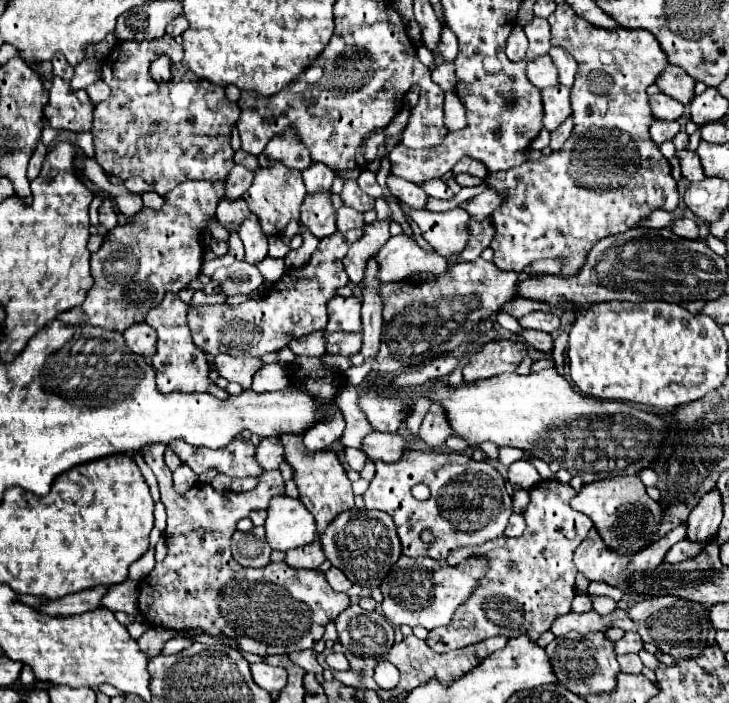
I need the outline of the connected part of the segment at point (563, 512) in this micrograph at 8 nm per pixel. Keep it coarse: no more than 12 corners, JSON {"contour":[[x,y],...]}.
{"contour":[[558,480],[530,488],[526,530],[484,554],[472,596],[426,644],[538,640],[570,612],[592,520]]}

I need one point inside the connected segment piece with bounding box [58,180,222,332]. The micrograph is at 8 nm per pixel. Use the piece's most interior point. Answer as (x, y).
(159, 252)

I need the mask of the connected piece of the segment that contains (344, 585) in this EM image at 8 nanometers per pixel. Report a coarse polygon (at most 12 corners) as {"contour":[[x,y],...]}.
{"contour":[[334,566],[326,580],[336,592],[348,592],[352,582]]}

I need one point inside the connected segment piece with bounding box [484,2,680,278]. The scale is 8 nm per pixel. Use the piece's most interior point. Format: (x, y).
(608, 177)

